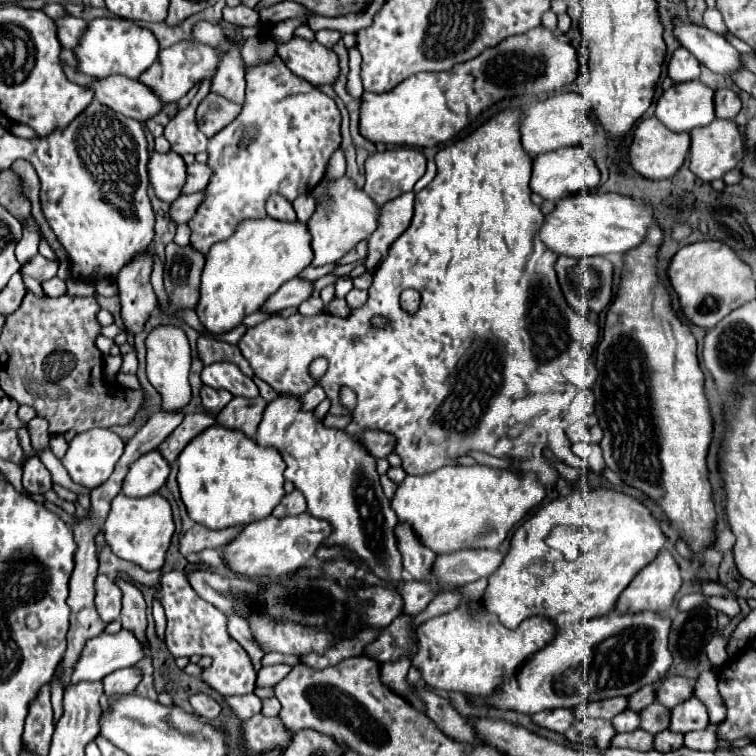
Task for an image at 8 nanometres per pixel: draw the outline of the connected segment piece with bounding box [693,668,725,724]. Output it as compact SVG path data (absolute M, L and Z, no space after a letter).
M713 668L699 674L695 688L693 688L693 696L699 698L707 706L711 724L719 724L719 720L725 718L725 706L717 692L717 676L715 676Z

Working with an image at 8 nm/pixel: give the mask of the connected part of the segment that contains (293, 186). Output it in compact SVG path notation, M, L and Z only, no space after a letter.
M275 54L269 62L249 66L245 78L247 96L241 114L209 140L207 164L213 168L213 176L205 188L203 204L189 222L191 244L195 244L195 248L199 248L199 252L203 254L207 254L213 244L235 234L239 222L265 218L265 202L271 194L281 194L289 202L293 202L301 194L311 194L325 178L327 162L341 144L341 114L337 104L317 86L309 84L307 80L297 80L297 76L283 66L279 54Z

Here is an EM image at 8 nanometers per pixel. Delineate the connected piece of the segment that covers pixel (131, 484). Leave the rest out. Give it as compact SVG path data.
M151 450L139 456L131 466L123 482L123 494L131 498L143 498L155 494L161 486L165 486L169 476L169 462L159 454L159 450Z

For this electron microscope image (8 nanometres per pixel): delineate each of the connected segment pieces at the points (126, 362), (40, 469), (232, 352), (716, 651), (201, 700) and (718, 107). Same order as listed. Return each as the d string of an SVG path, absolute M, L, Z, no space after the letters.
M135 349L133 351L123 355L123 361L120 371L125 374L136 374L139 366L137 352Z
M31 456L23 466L23 488L31 494L45 494L53 488L51 474L37 456Z
M199 336L197 338L197 352L201 362L207 364L215 364L215 362L233 362L239 366L239 370L247 376L253 376L253 370L249 366L249 362L243 358L243 354L239 352L239 348L235 344L217 340L217 338L209 338L209 336Z
M713 636L713 640L711 640L711 642L707 644L707 648L705 648L705 650L707 650L707 656L709 656L709 660L711 660L711 664L713 664L715 668L723 666L723 664L727 662L727 658L729 658L725 646L727 646L727 640L725 640L725 638Z
M203 692L193 694L189 698L189 702L191 702L195 714L199 714L205 720L215 720L219 716L219 712L221 712L221 704L217 700L213 700L209 694L203 694Z
M715 90L715 116L733 120L741 110L741 100L733 90Z

